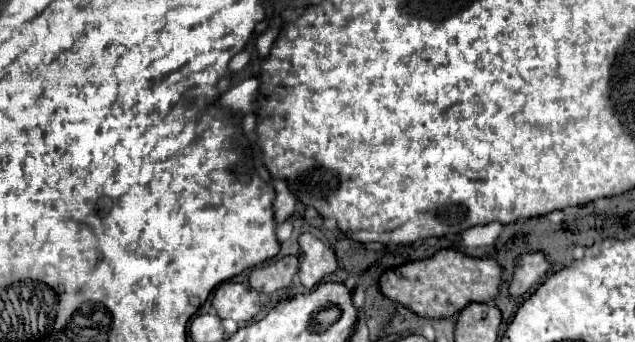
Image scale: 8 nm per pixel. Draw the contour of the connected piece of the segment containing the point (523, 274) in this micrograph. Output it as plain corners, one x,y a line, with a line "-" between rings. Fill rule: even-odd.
530,252
530,254
516,258
516,272
510,284
510,294
514,298
524,296
532,288
540,286
548,278
550,266
552,266
550,260
542,252

